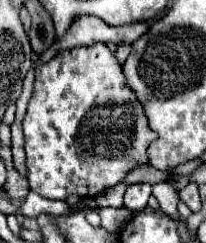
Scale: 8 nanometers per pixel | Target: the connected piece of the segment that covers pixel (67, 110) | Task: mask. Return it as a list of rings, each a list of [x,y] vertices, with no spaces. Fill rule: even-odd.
[[[105,43],[65,49],[51,61],[37,67],[33,95],[23,119],[23,131],[31,191],[47,199],[65,199],[73,193],[93,193],[93,197],[103,193],[105,189],[121,183],[135,167],[147,165],[147,147],[157,139],[157,133],[149,129],[143,105],[125,81],[121,63]]]

